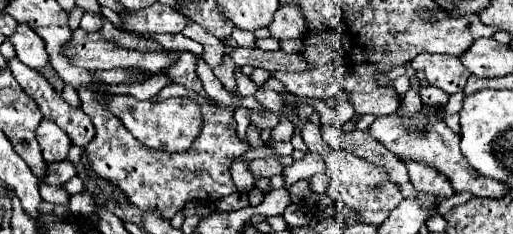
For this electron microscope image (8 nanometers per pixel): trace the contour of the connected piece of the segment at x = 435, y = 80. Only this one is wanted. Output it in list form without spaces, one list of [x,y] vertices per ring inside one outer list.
[[[418,54],[410,66],[414,70],[424,68],[426,80],[432,86],[442,88],[448,94],[462,92],[468,80],[468,70],[460,64],[458,58],[448,56],[448,54]]]

